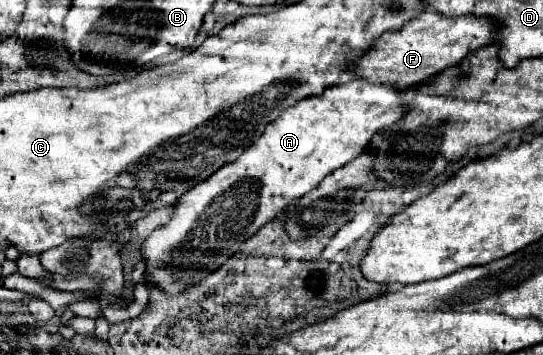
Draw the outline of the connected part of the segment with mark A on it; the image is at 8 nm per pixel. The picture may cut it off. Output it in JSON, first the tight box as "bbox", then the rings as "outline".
{"bbox":[141,80,403,296],"outline":[[[351,80],[347,84],[329,86],[323,94],[309,96],[297,102],[293,108],[283,110],[281,116],[267,124],[263,134],[255,138],[235,162],[225,164],[207,180],[181,194],[181,200],[173,206],[171,220],[159,226],[149,238],[141,242],[141,258],[145,262],[147,274],[145,282],[151,282],[169,296],[175,296],[185,292],[189,284],[195,284],[201,278],[201,272],[213,272],[223,266],[225,260],[237,252],[237,246],[249,240],[261,226],[271,222],[293,200],[305,196],[327,174],[363,154],[377,130],[395,124],[403,116],[399,98],[401,92],[395,88],[371,84],[369,80]]]}

